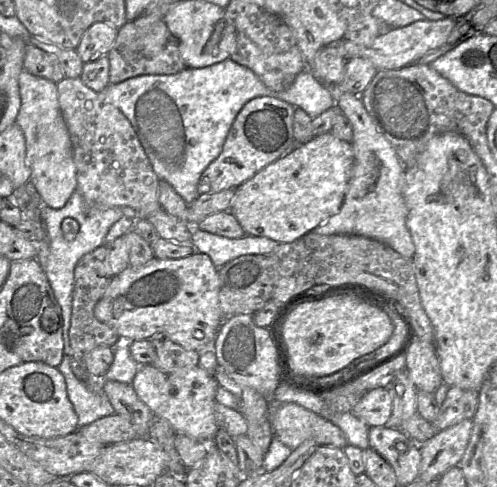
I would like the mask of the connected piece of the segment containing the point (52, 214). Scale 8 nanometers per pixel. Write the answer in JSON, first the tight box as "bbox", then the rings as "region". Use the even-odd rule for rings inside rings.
{"bbox":[35,190,124,356],"region":[[[76,190],[66,205],[61,209],[53,209],[43,205],[40,212],[40,219],[47,234],[47,242],[38,243],[38,254],[35,259],[42,266],[49,284],[53,290],[55,299],[61,308],[63,320],[64,355],[72,356],[72,349],[69,340],[69,328],[71,323],[74,271],[80,259],[105,245],[105,238],[110,228],[124,216],[121,208],[97,208],[89,206],[81,194]],[[65,218],[73,218],[79,224],[79,232],[72,240],[67,240],[61,229],[62,221]]]}

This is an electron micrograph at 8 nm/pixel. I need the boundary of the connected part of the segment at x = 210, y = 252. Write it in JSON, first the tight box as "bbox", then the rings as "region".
{"bbox":[190,226,279,268],"region":[[[196,226],[192,227],[190,243],[197,252],[208,255],[216,268],[222,268],[240,256],[267,255],[279,245],[269,238],[252,235],[230,239],[200,230]]]}

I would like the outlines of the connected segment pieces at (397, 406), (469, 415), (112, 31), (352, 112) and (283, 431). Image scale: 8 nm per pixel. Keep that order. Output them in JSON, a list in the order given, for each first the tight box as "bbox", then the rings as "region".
[{"bbox":[387,371,418,428],"region":[[[406,371],[397,374],[387,389],[392,397],[392,413],[387,427],[400,428],[402,423],[417,412],[418,390]]]},{"bbox":[431,387,478,432],"region":[[[449,387],[445,401],[439,407],[437,418],[431,423],[435,431],[440,432],[462,420],[472,419],[478,405],[478,391]]]},{"bbox":[76,22,118,63],"region":[[[106,22],[92,24],[83,34],[76,48],[83,63],[107,56],[116,40],[118,29]]]},{"bbox":[310,85,415,259],"region":[[[327,85],[341,113],[352,128],[354,165],[339,212],[310,233],[318,235],[356,235],[385,243],[403,257],[412,259],[415,245],[407,227],[408,208],[403,195],[405,167],[391,144],[378,131],[360,97]]]},{"bbox":[269,400,348,450],"region":[[[271,400],[269,419],[274,437],[292,450],[306,440],[342,449],[348,445],[345,434],[338,426],[297,403]]]}]

